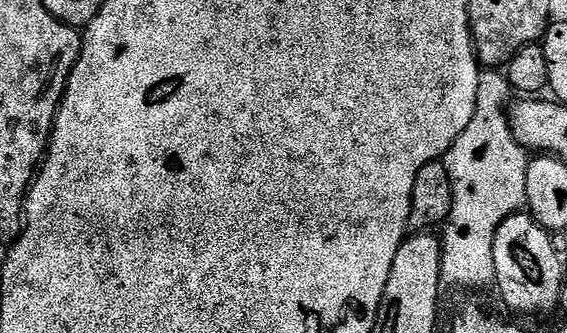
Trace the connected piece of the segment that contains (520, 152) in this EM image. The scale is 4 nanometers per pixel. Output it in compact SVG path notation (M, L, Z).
M501 69L479 73L472 124L464 128L444 159L454 203L440 230L442 272L446 276L454 274L458 290L482 290L494 282L496 232L504 220L526 206L528 151L514 139L508 113L511 102L510 82Z

